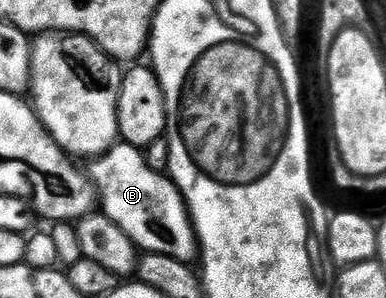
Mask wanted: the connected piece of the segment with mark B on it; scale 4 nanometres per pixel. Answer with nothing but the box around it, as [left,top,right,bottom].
[89,141,197,261]

